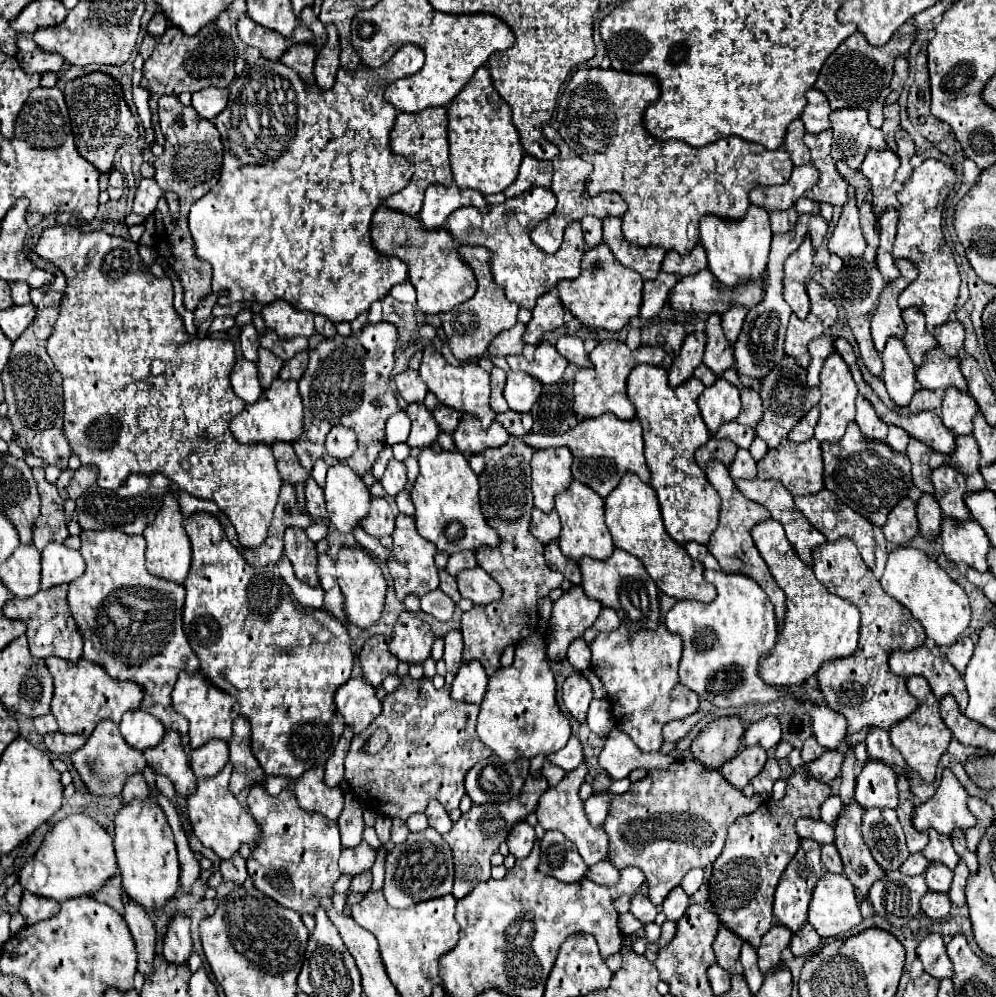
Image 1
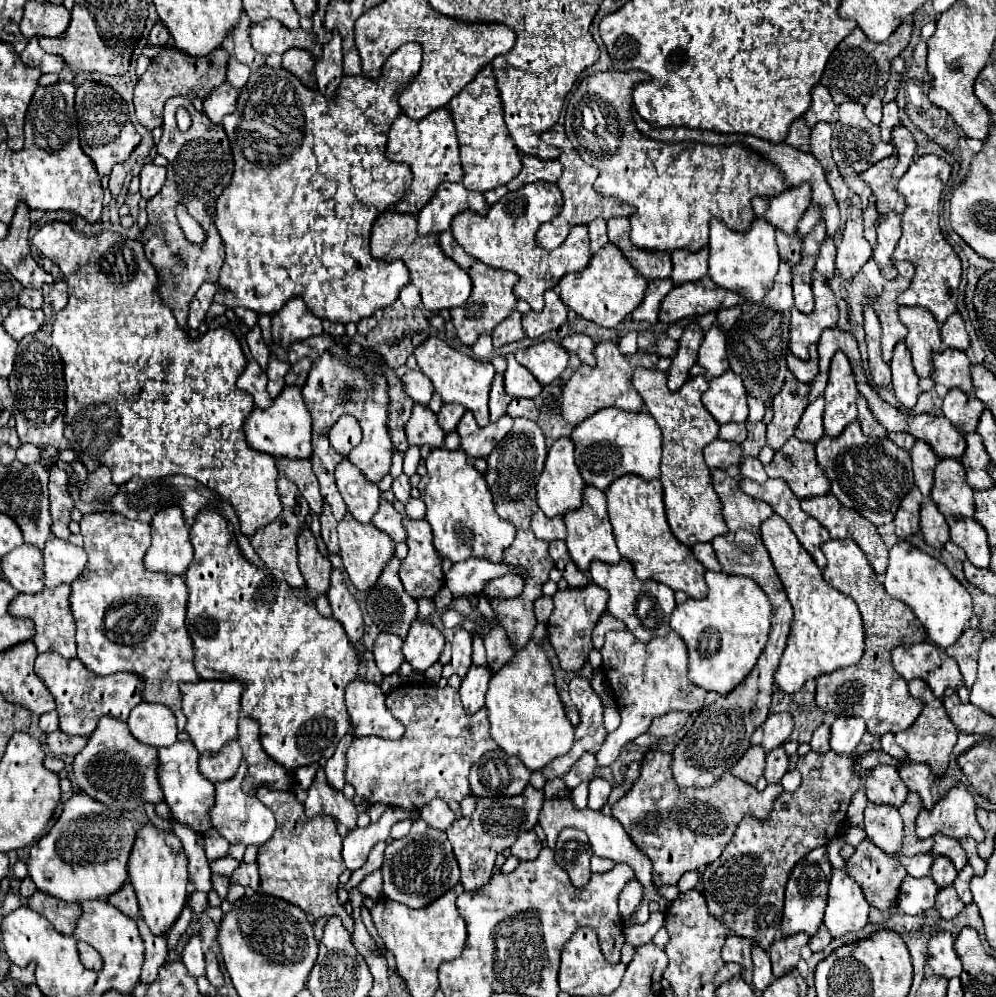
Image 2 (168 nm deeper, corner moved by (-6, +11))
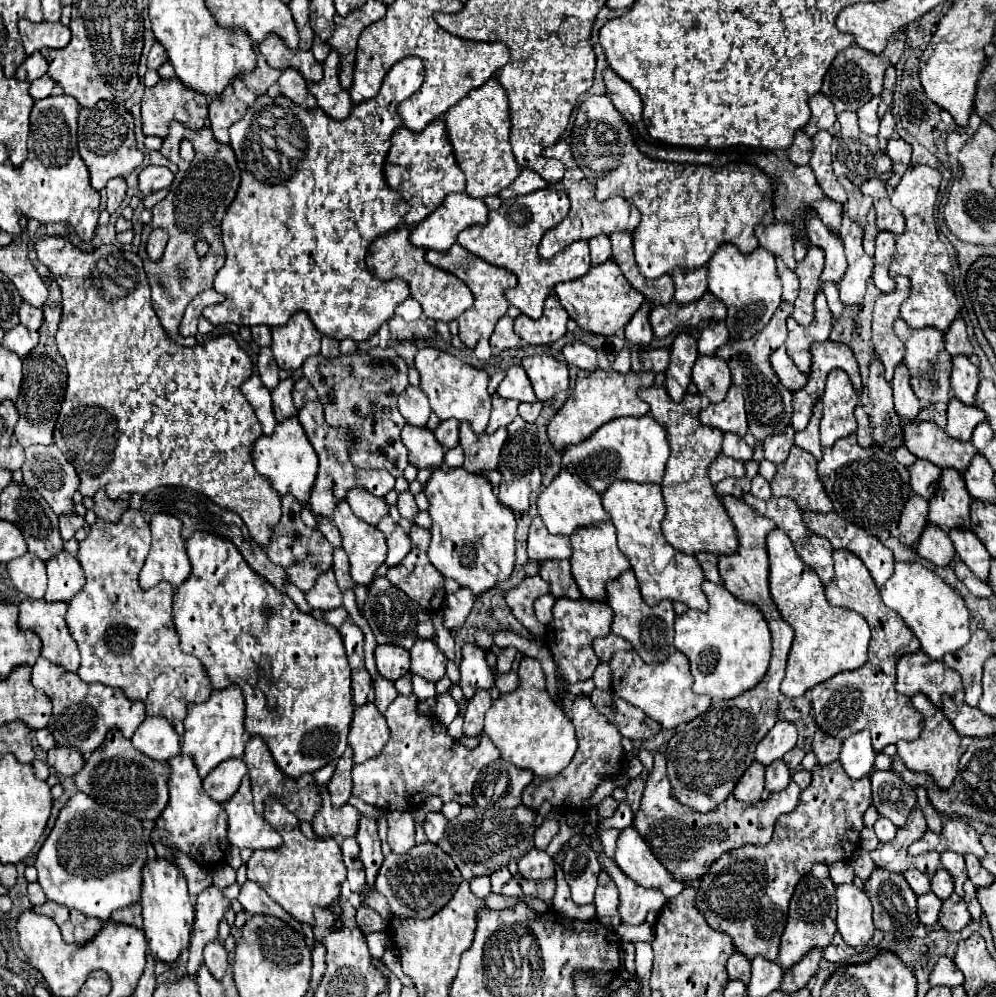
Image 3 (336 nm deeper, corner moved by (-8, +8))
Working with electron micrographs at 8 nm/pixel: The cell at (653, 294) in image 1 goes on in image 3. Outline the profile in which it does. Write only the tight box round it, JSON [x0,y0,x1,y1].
[625,302,653,348]

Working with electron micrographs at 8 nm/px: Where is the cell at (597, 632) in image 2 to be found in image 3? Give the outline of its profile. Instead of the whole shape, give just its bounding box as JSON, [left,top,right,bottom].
[593,634,631,662]

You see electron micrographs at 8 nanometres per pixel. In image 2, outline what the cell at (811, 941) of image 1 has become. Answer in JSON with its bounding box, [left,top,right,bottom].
[809,925,831,951]

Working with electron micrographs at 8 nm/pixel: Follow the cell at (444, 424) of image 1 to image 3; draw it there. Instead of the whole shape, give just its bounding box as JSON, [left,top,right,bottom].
[435,420,459,450]

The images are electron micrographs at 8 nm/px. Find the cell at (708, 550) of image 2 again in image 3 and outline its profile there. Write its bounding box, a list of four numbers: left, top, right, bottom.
[697,552,721,582]

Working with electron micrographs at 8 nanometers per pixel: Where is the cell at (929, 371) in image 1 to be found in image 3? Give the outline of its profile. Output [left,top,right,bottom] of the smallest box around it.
[951,356,979,404]

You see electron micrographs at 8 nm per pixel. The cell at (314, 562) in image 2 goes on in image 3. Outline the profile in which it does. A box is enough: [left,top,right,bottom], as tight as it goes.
[305,570,343,610]

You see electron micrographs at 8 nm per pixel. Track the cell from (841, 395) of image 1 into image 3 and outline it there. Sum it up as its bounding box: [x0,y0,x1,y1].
[821,370,859,448]

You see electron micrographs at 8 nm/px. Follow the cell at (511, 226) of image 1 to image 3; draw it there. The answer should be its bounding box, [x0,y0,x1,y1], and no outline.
[457,188,589,318]

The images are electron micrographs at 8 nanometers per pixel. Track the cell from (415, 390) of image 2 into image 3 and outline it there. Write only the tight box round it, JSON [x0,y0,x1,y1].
[397,386,431,426]

